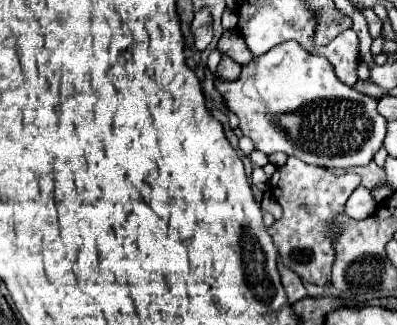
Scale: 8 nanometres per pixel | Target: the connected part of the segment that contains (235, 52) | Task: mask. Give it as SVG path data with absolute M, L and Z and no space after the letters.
M234 29L234 31L224 31L224 35L222 35L220 41L218 41L218 49L220 49L224 55L228 55L230 59L234 59L236 63L240 63L240 65L250 63L250 59L252 59L250 49L246 47L242 35L240 35L236 29Z

